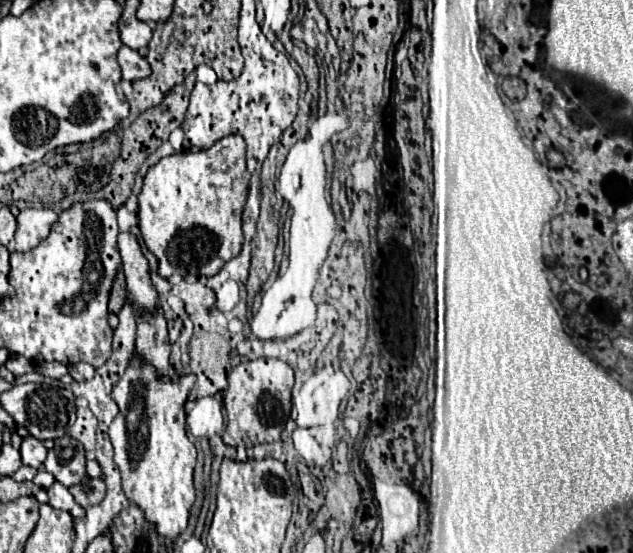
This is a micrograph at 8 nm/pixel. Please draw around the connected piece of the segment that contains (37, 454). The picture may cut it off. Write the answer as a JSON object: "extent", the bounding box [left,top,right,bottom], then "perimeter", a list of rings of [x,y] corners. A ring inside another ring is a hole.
{"extent":[20,436,46,468],"perimeter":[[[28,436],[22,440],[22,448],[20,448],[20,454],[22,454],[22,462],[26,466],[32,466],[32,468],[40,468],[46,460],[46,448],[40,440]]]}

